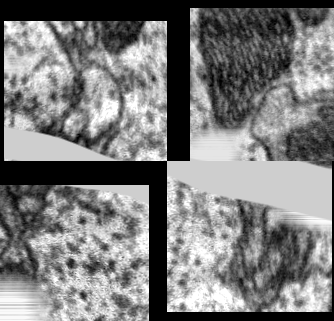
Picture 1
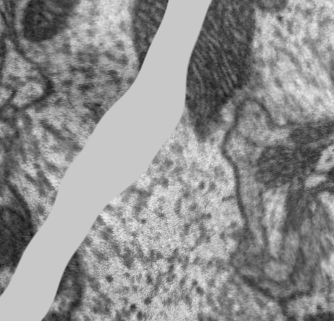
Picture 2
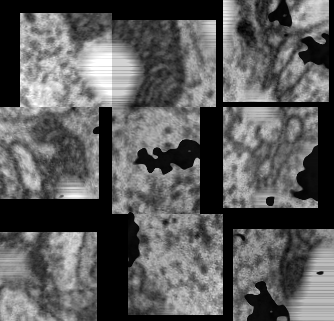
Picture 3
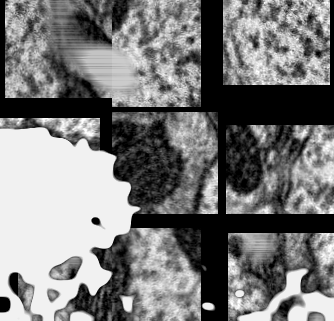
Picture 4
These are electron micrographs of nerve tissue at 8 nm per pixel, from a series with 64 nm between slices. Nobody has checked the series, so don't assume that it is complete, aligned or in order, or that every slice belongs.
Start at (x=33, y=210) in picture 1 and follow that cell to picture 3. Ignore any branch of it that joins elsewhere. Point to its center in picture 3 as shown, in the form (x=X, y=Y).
(x=264, y=170)

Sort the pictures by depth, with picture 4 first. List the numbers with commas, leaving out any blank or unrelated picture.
4, 1, 2, 3

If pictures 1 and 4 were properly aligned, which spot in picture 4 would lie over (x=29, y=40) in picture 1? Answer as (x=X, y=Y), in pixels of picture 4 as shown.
(x=329, y=158)

